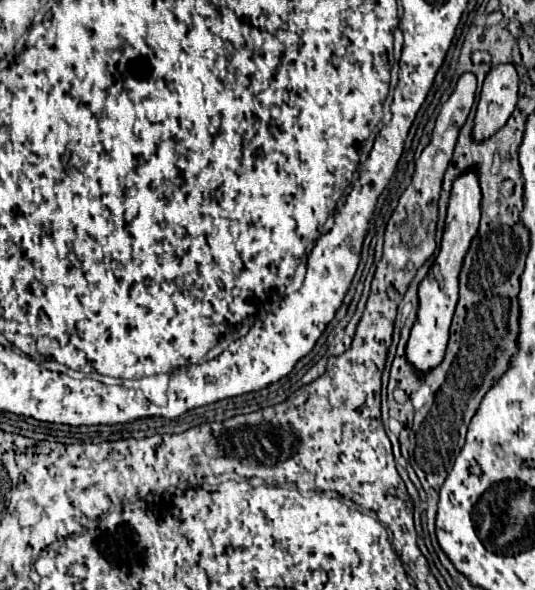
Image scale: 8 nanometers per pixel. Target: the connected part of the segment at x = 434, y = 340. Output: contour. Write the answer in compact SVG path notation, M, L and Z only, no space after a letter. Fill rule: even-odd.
M474 170L462 174L454 182L440 254L418 286L418 318L414 322L414 328L406 344L406 360L420 376L424 376L428 370L436 368L444 360L450 322L452 322L452 314L458 302L458 274L462 268L462 260L470 248L470 242L476 236L478 222L480 222L480 198L482 194L480 194L478 176ZM436 266L438 266L438 272L436 272Z

